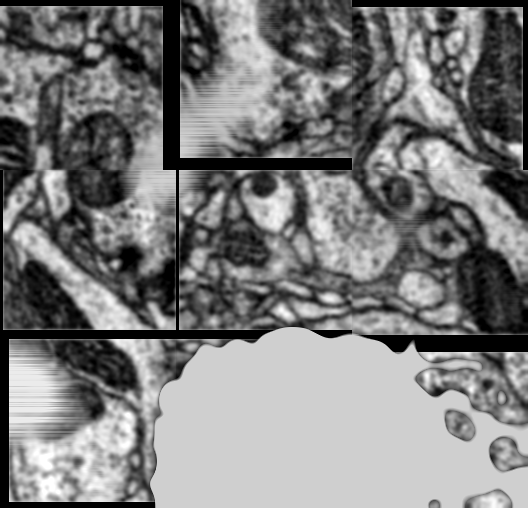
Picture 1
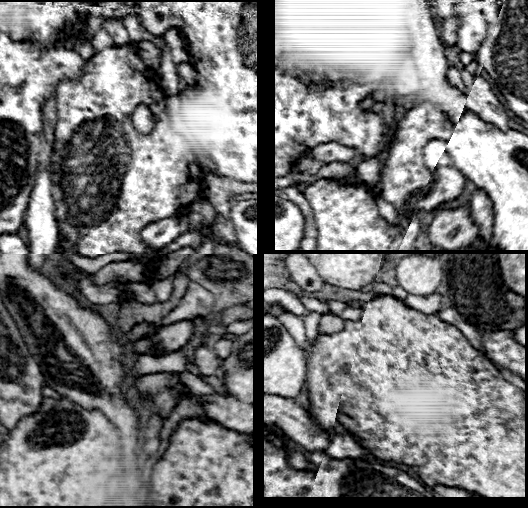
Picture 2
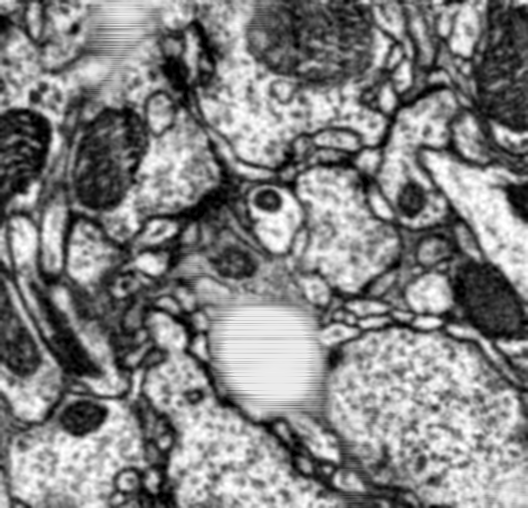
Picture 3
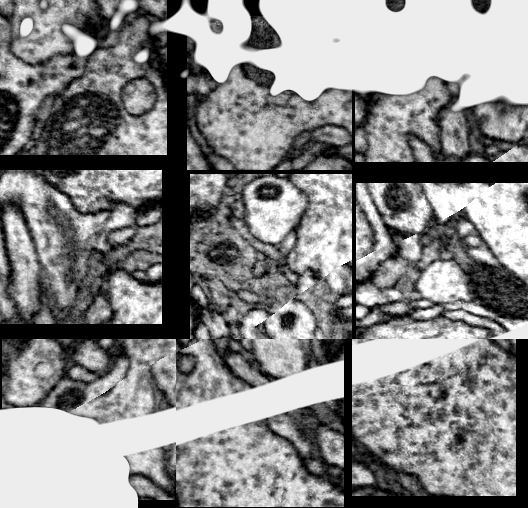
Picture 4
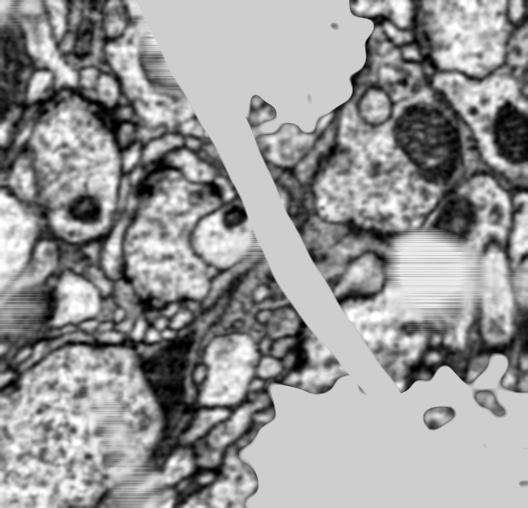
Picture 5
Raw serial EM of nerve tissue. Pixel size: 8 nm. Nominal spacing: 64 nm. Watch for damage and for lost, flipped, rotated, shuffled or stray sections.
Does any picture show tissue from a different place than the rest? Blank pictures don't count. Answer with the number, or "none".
none

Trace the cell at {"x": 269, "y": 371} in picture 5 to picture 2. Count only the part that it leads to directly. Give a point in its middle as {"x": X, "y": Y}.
{"x": 208, "y": 363}

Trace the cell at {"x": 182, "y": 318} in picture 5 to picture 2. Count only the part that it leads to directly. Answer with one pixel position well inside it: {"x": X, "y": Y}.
{"x": 304, "y": 274}

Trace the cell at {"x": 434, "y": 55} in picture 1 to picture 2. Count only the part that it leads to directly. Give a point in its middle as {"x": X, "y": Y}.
{"x": 448, "y": 31}

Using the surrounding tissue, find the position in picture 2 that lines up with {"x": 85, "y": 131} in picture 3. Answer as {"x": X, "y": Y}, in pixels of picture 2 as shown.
{"x": 69, "y": 142}

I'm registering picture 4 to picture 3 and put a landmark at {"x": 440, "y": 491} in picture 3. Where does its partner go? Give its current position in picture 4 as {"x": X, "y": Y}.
{"x": 451, "y": 485}

